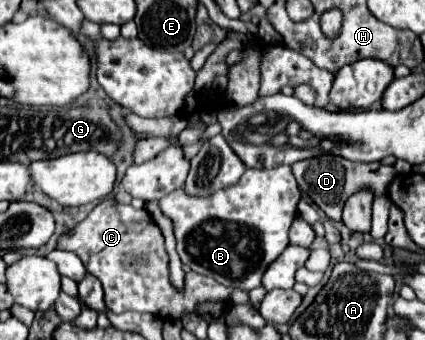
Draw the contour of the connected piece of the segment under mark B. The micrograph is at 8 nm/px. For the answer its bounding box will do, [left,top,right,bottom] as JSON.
[159,166,299,290]

